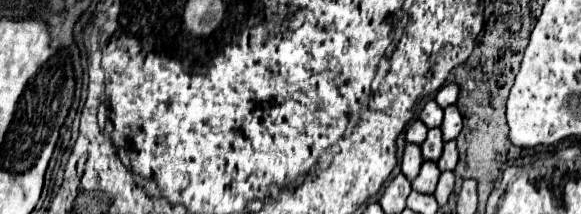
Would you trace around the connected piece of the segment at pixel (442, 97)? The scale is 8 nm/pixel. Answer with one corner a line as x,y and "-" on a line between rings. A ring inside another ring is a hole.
454,82
442,86
442,88
436,92
434,100
436,100
436,104
438,104
440,108
446,108
446,106
454,104
454,102
458,100
458,86
456,86

